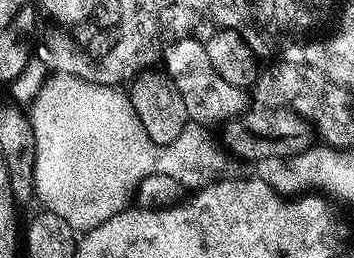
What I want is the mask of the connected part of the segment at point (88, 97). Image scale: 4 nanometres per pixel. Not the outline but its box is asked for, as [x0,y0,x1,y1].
[30,73,224,231]

